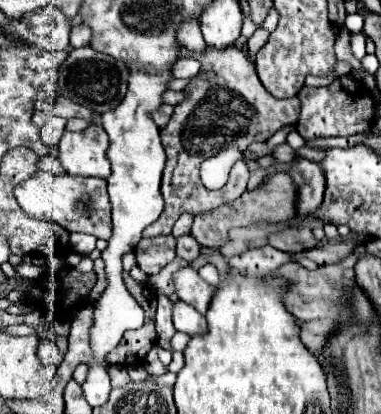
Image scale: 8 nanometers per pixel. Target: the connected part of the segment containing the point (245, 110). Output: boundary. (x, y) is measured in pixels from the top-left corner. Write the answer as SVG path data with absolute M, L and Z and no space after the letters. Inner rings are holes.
M180 45L180 57L192 57L202 63L200 75L192 77L186 85L186 99L174 105L174 113L168 125L160 127L162 145L166 151L166 167L162 173L162 197L164 197L164 211L162 215L144 229L142 237L158 237L172 233L174 221L184 213L190 211L194 215L202 211L210 211L222 203L234 201L246 189L220 189L208 191L200 181L200 165L208 157L214 157L224 145L228 143L252 143L252 141L266 141L284 125L292 125L298 121L300 101L298 97L290 99L276 99L272 97L260 83L256 75L254 63L234 45L226 47L224 51L216 51L208 47L204 55L192 55L184 45ZM204 73L214 73L214 77L206 79Z

